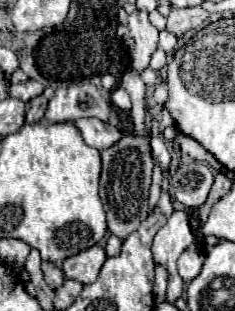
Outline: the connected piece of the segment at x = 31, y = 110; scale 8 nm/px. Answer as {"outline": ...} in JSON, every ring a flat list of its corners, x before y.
{"outline":[[36,96,34,100,28,102,28,110,26,110,26,124,36,124,44,120,44,112,46,112,46,104,48,100,44,96]]}

